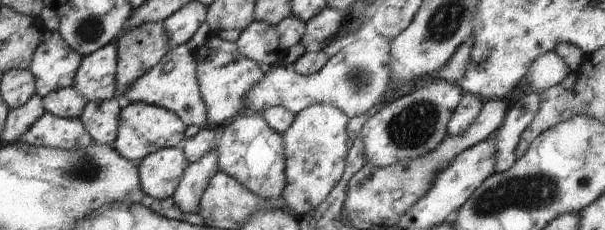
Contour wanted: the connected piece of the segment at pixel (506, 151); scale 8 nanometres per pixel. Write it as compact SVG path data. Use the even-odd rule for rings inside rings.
M533 91L523 95L507 111L503 124L493 136L495 149L497 149L495 172L505 173L515 165L515 161L517 161L515 149L521 141L521 135L531 125L531 121L535 119L535 115L541 107L539 95L541 95L541 91Z

